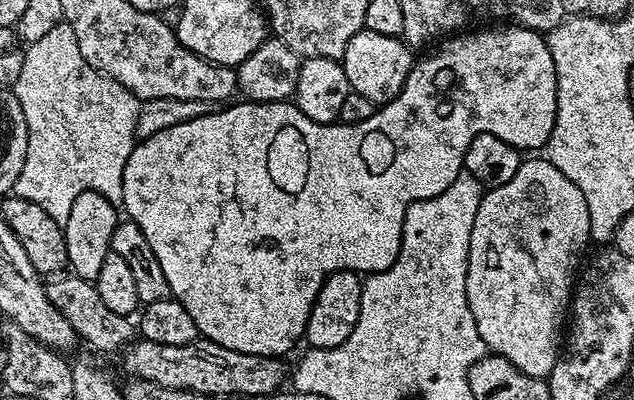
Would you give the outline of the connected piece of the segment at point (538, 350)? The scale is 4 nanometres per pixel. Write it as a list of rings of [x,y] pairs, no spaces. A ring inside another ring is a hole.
[[[544,156],[526,157],[522,161],[519,172],[515,172],[515,176],[511,176],[511,180],[507,180],[507,184],[499,184],[486,189],[482,193],[479,212],[475,212],[475,224],[471,228],[469,271],[467,272],[467,304],[471,304],[471,316],[475,316],[475,328],[479,328],[479,336],[483,336],[486,347],[492,353],[511,360],[511,364],[515,364],[515,368],[519,368],[519,372],[527,372],[527,376],[548,379],[550,372],[555,368],[559,357],[559,347],[563,342],[563,331],[567,326],[567,315],[571,310],[575,275],[579,270],[577,254],[584,252],[585,245],[590,245],[590,228],[591,220],[587,212],[587,200],[583,200],[583,192],[579,192],[579,188],[575,188],[575,184],[571,184],[571,180],[567,180],[567,176],[563,176],[563,172],[559,172],[559,168],[555,168],[555,164],[551,164],[548,158]]]

